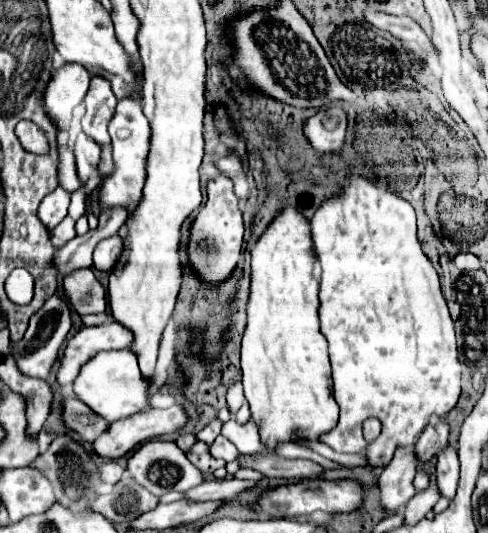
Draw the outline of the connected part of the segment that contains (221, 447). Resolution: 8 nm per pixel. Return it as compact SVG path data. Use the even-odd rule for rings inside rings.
M219 435L219 437L211 443L211 455L217 457L217 459L233 461L233 459L239 455L239 451L237 451L237 447L235 447L227 437Z

